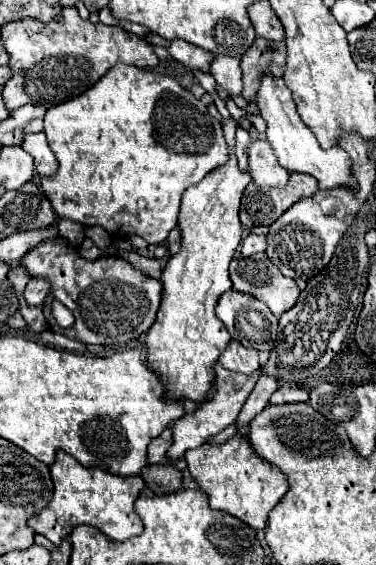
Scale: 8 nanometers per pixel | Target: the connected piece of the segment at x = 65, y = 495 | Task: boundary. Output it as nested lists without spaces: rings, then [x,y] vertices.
[[[66,452],[56,454],[56,462],[50,466],[50,474],[54,480],[54,496],[40,514],[28,520],[28,526],[34,532],[46,536],[54,546],[68,538],[72,528],[80,524],[94,526],[108,538],[120,542],[134,538],[144,530],[144,524],[134,510],[134,502],[144,488],[144,480],[140,476],[114,476],[98,468],[84,468]]]

